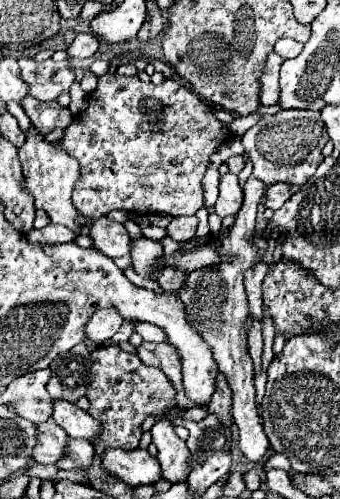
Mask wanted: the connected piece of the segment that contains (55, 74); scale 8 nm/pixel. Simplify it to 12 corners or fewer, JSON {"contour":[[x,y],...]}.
{"contour":[[20,58],[30,96],[50,102],[68,92],[74,70],[68,62]]}

